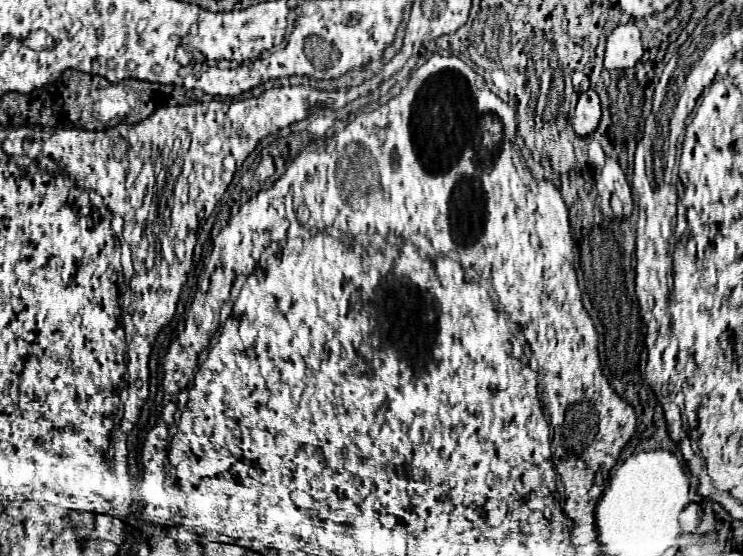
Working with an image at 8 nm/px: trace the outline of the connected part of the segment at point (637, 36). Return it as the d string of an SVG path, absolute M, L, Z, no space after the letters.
M633 22L617 26L607 38L605 68L607 70L627 70L633 68L643 56L641 32Z

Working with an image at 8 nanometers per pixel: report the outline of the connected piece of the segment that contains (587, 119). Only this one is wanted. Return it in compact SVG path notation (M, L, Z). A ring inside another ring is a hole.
M587 90L579 96L577 110L571 118L571 126L579 138L585 138L591 132L595 132L595 128L599 126L599 120L601 120L599 96L595 90Z

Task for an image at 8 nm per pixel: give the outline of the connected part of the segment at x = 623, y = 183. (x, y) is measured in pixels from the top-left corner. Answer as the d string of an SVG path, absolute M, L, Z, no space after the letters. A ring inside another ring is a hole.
M613 158L605 160L605 166L597 178L597 190L599 190L599 198L601 198L601 212L605 218L613 218L613 212L611 212L611 196L613 194L617 194L621 198L623 216L629 218L629 214L633 210L631 188L629 188L629 182L625 180L625 174L617 160L613 160Z

